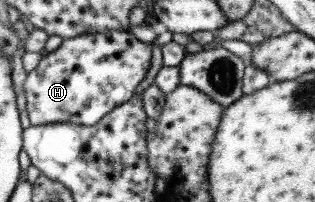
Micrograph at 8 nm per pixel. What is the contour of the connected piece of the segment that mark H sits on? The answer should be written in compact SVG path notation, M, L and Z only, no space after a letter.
M106 30L63 39L56 51L45 55L25 80L26 110L30 123L33 126L53 123L91 126L97 123L112 108L126 103L133 96L133 91L141 84L151 66L151 48L151 44L139 41L129 30Z

